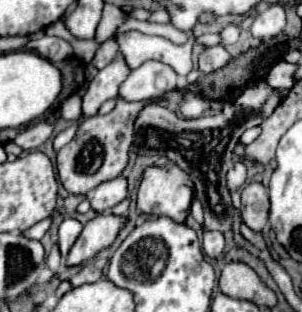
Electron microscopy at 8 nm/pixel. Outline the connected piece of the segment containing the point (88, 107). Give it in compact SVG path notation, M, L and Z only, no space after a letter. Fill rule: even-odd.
M117 55L105 69L101 69L87 87L87 93L83 95L83 113L79 121L89 119L91 115L99 113L99 107L107 101L117 97L119 87L123 79L129 75L129 67L121 55Z

